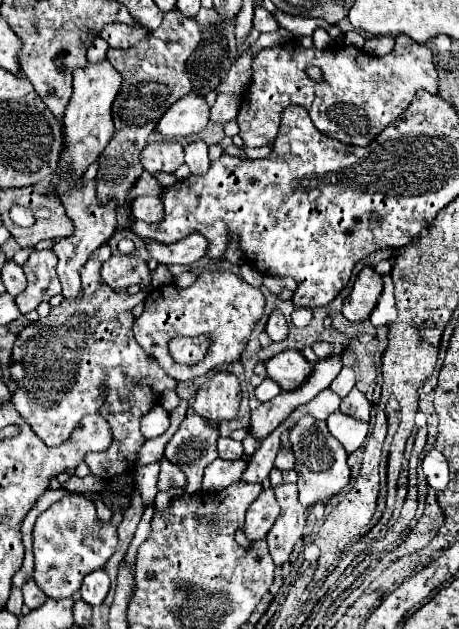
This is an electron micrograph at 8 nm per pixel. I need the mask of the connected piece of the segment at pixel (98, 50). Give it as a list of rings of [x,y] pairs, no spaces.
[[[95,38],[87,50],[87,60],[89,62],[101,62],[105,58],[107,50],[109,50],[109,44],[103,38]]]

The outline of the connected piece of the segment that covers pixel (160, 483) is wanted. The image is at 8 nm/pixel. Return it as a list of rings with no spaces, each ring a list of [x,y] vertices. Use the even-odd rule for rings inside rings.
[[[163,460],[159,480],[157,480],[157,490],[167,492],[171,488],[185,488],[185,484],[187,484],[187,478],[181,472],[181,468],[173,466],[169,460]]]

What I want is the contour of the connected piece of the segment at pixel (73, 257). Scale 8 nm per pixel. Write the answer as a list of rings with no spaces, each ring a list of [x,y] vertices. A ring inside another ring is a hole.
[[[81,180],[81,182],[77,182],[77,186],[73,186],[73,190],[69,190],[69,194],[61,194],[61,198],[59,198],[61,204],[65,206],[69,218],[73,218],[73,222],[75,222],[73,236],[57,240],[57,244],[53,246],[53,252],[59,258],[57,274],[59,274],[59,280],[63,284],[63,298],[65,300],[79,300],[81,298],[79,270],[83,268],[83,264],[87,262],[91,252],[97,250],[103,242],[107,242],[115,234],[115,206],[113,206],[113,202],[99,206],[93,186],[95,186],[95,180],[89,180],[85,184]]]

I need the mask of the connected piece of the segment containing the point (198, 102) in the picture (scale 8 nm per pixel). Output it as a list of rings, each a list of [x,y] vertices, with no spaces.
[[[187,94],[179,98],[157,122],[155,132],[165,138],[179,138],[201,132],[209,124],[209,106],[205,98]]]

